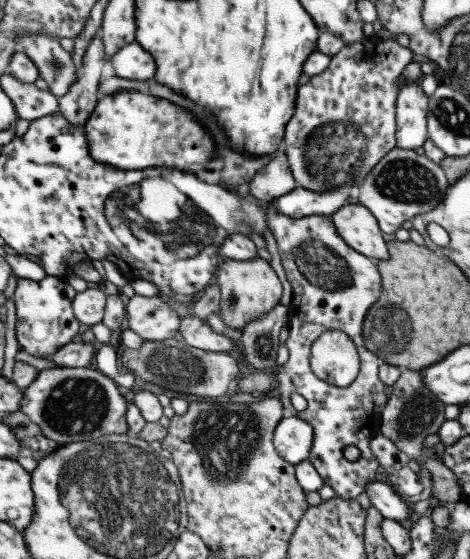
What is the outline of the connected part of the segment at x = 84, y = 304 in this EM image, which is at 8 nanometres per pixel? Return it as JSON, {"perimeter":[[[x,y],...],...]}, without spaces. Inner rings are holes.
{"perimeter":[[[86,288],[72,299],[72,314],[81,325],[95,325],[102,321],[105,292],[99,288]]]}

